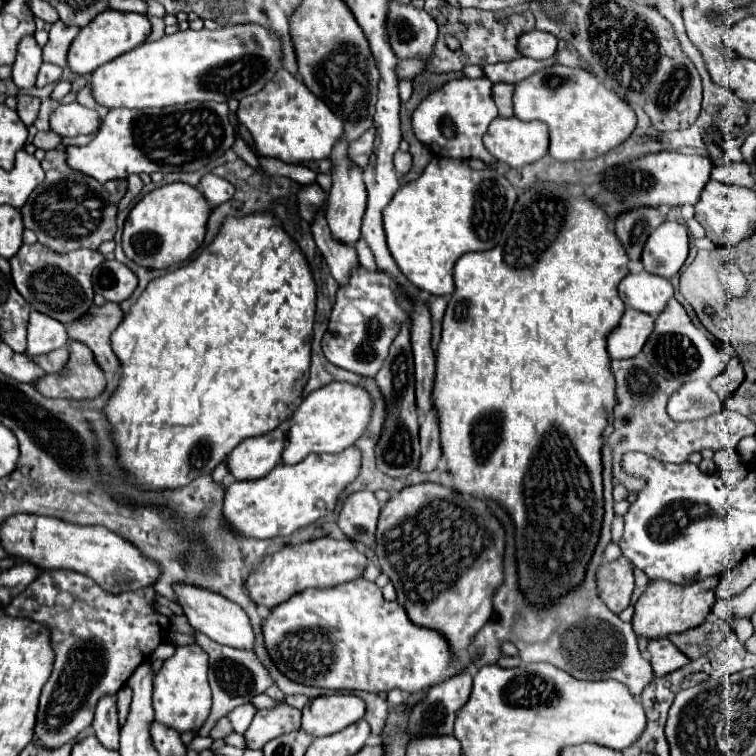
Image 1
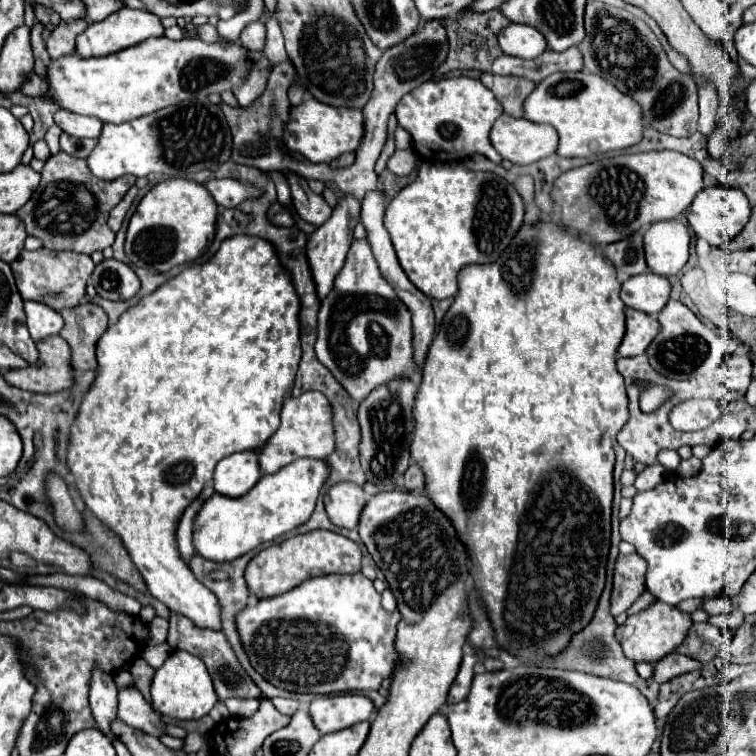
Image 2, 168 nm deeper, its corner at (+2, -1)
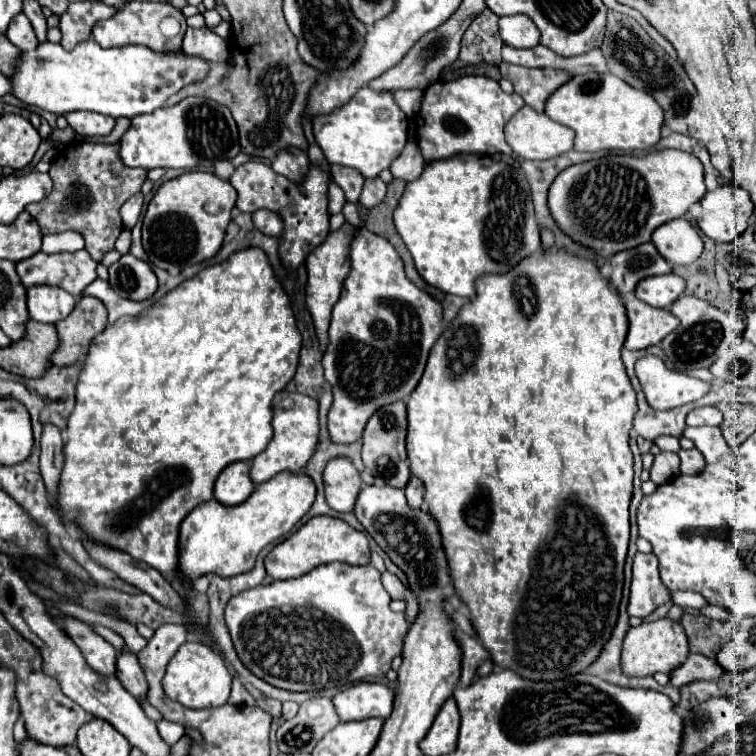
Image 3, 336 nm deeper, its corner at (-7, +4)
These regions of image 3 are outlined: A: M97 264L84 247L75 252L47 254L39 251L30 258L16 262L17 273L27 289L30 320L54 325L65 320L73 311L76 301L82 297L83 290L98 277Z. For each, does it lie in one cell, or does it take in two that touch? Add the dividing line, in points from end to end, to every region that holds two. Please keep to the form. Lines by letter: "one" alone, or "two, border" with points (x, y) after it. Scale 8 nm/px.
A: two, border (27, 289), (37, 285), (56, 286), (67, 291), (76, 300)

